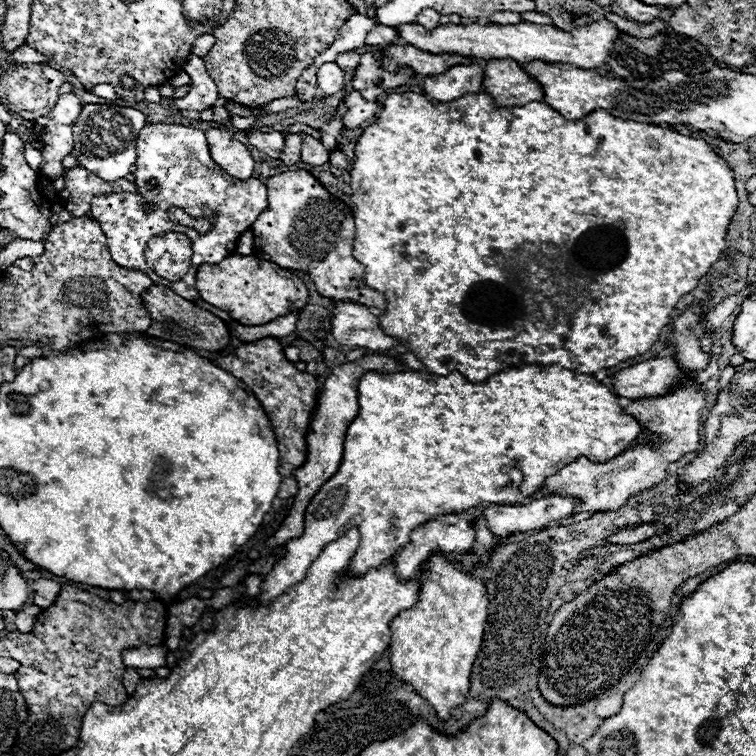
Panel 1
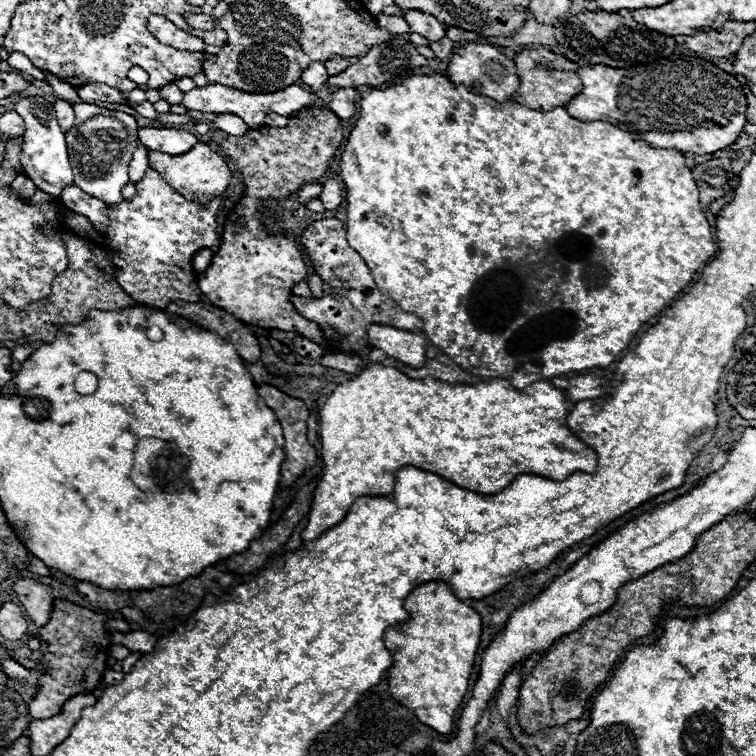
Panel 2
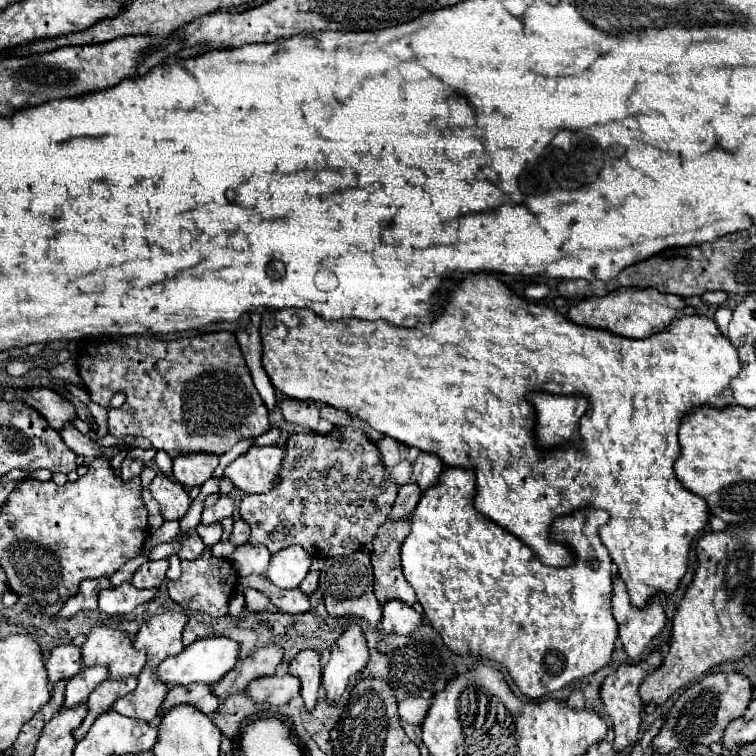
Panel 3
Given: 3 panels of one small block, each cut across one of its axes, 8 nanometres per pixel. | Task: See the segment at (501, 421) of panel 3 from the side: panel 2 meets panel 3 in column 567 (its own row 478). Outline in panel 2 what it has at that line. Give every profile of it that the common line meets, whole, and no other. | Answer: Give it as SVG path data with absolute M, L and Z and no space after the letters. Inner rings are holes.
M370 364L370 368L364 368L356 378L338 384L322 406L318 435L324 468L312 496L302 540L314 540L330 526L342 522L356 498L390 494L394 490L396 472L404 466L440 474L442 478L450 478L450 482L480 494L502 492L518 474L536 474L562 482L576 470L594 472L596 452L566 428L568 408L570 404L566 402L564 392L548 382L534 382L522 390L516 390L510 380L502 378L472 386L448 384L436 378L414 380L392 366Z

